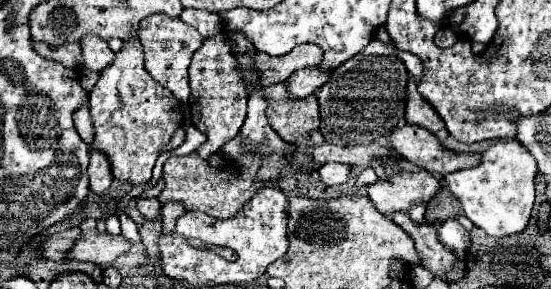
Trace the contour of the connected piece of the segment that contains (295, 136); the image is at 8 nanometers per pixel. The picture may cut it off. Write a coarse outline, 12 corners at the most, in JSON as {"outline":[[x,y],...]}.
{"outline":[[287,82],[267,88],[269,124],[297,144],[319,130],[315,94],[293,100]]}

